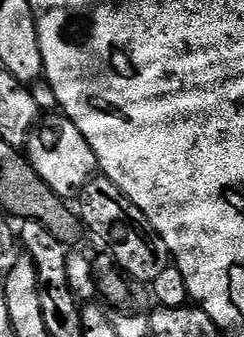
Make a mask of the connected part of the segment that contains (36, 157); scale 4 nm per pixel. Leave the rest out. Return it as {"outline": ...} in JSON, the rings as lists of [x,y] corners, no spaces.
{"outline":[[[61,113],[51,114],[47,119],[50,119],[47,123],[45,120],[31,131],[24,151],[36,173],[44,177],[48,189],[55,191],[61,199],[70,201],[73,195],[74,198],[81,196],[88,181],[94,178],[98,171],[98,159],[92,153],[92,145],[88,145],[84,133],[76,129],[73,121]]]}

